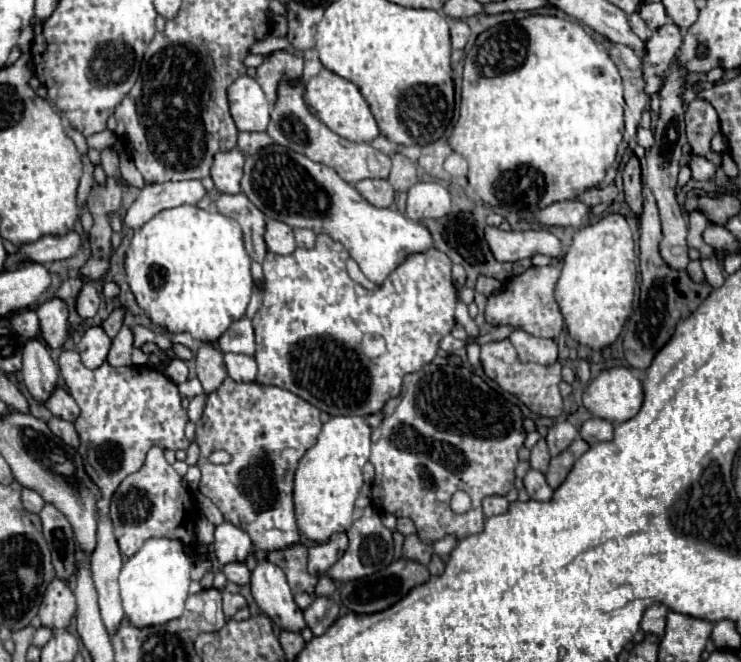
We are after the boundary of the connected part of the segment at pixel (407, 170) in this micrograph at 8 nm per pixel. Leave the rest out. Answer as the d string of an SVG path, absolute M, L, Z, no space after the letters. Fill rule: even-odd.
M394 154L394 158L392 158L392 172L388 176L388 182L394 186L394 190L406 192L410 186L414 186L418 182L416 164L410 162L402 154Z

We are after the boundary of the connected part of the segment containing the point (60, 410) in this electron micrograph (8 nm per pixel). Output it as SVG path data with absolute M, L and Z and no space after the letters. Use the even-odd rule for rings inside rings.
M62 388L54 390L54 394L46 402L46 408L52 412L52 416L62 418L62 420L70 420L70 422L74 422L78 418L78 412L80 412L76 400Z

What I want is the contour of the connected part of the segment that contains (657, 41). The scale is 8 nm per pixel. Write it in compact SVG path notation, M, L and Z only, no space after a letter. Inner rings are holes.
M674 22L664 24L654 32L654 36L646 42L648 54L644 56L644 78L646 78L646 92L652 98L652 112L660 112L660 100L658 90L662 86L660 74L670 66L670 62L676 58L676 52L682 44L680 28Z

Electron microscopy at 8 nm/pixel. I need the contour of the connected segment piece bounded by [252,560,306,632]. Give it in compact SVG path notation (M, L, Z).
M268 560L258 562L252 572L252 596L260 610L286 632L300 632L306 628L302 610L294 602L286 574Z

